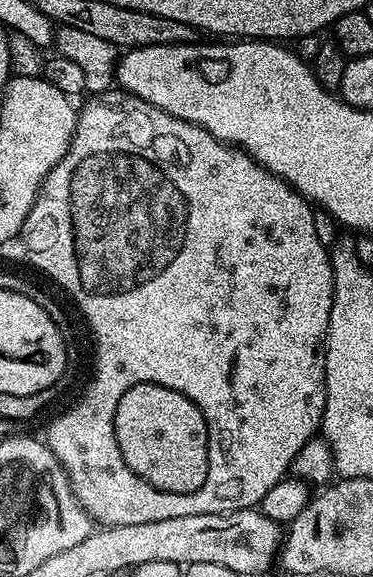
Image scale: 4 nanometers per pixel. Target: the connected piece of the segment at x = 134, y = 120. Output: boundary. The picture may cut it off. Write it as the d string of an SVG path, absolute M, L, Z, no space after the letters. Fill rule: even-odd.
M107 90L89 95L87 98L89 100L85 102L84 108L82 104L79 109L76 118L76 129L72 135L70 146L64 157L58 162L58 166L54 166L54 170L50 170L50 174L44 179L44 184L40 188L40 193L38 193L38 203L35 211L32 212L31 220L28 220L27 226L28 244L31 245L32 251L36 252L35 260L41 273L47 279L49 276L54 283L61 284L73 296L74 304L85 308L88 316L92 319L92 325L95 325L96 336L99 336L100 343L100 352L94 363L96 377L93 378L92 385L85 390L84 397L73 408L66 409L61 416L56 416L49 422L48 436L46 435L48 449L52 451L54 458L58 458L65 474L68 475L68 486L72 490L75 503L81 504L88 511L88 515L92 517L93 521L104 526L134 526L138 522L162 522L162 518L182 518L186 514L218 514L219 512L233 512L243 508L256 508L260 500L266 498L266 494L270 494L270 490L274 490L276 483L285 479L286 473L292 467L294 458L302 450L302 446L306 446L306 442L317 435L324 419L324 342L328 339L328 323L330 322L330 310L332 309L332 258L329 249L324 248L322 242L318 242L318 230L314 230L313 205L305 200L291 184L287 184L282 177L274 175L272 171L258 163L253 156L249 156L243 148L223 144L221 140L214 138L214 134L210 134L202 126L191 124L182 118L174 118L170 113L163 112L158 106L132 95L131 92ZM139 384L153 384L156 388L165 388L168 394L175 394L184 400L194 402L199 418L206 418L206 439L203 441L206 446L206 478L203 482L192 484L192 490L178 492L178 490L168 490L168 488L154 488L154 486L142 482L142 474L136 474L134 468L126 466L122 432L118 427L118 417L122 412L120 403L123 402L124 395L131 388L138 387Z

